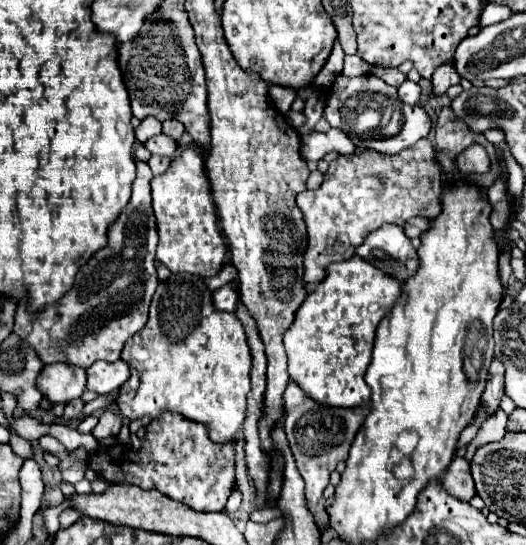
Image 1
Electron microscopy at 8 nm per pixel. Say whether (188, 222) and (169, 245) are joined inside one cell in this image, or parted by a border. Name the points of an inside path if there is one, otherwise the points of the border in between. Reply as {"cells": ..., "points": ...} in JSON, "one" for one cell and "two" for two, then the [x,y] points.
{"cells":"one","points":[[173,228]]}

